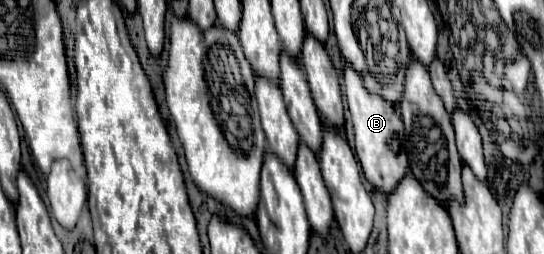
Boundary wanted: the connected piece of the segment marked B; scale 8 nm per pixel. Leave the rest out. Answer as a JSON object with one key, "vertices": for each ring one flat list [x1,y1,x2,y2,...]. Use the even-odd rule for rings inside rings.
{"vertices":[[347,65,343,69,343,77,345,77,345,95,347,95,347,105,351,111,351,119,353,119,353,129,355,129,355,153,357,159,361,163,363,175,365,179,379,191,383,193,391,193,391,189,397,187,397,183,403,179,403,175,407,173,407,157,403,151,395,151,391,147,391,139,401,137,399,131,403,127,401,117,397,115,395,107,389,105,383,97,379,95,371,95,365,87,363,81,359,77,359,73]]}

